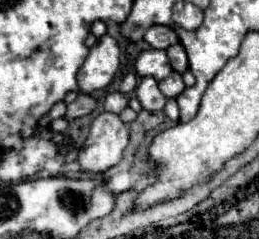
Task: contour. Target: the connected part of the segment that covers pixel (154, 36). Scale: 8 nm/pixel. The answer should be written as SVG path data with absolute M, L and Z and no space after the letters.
M153 25L145 31L143 39L153 47L153 49L167 49L175 43L179 43L179 37L175 35L175 31L167 25Z

